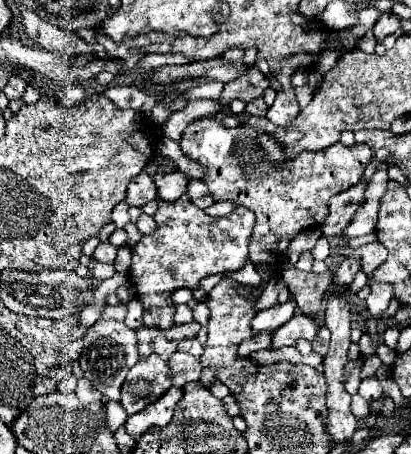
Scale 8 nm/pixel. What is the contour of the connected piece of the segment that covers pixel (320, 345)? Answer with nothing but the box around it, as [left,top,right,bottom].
[312,326,330,356]

